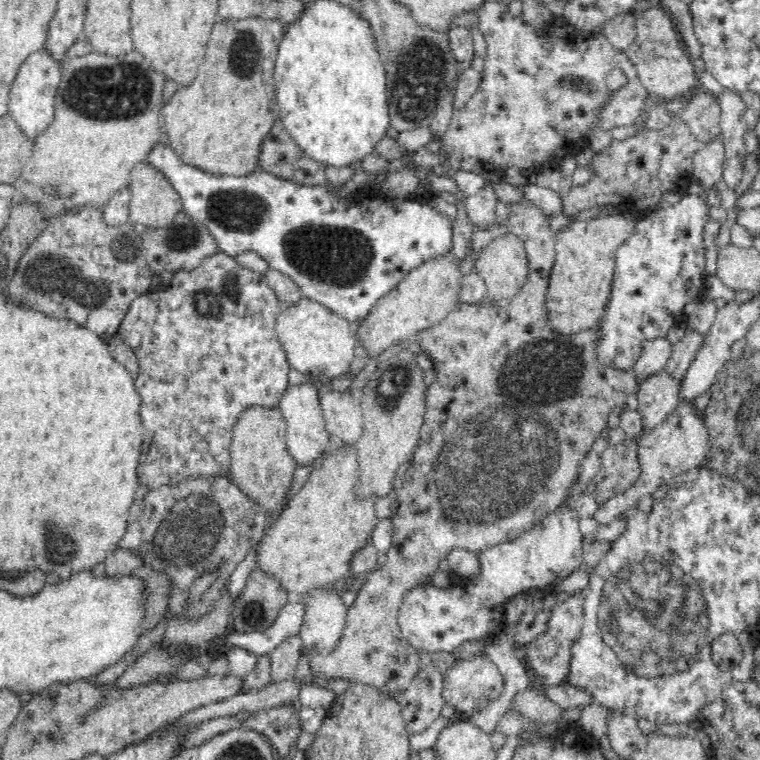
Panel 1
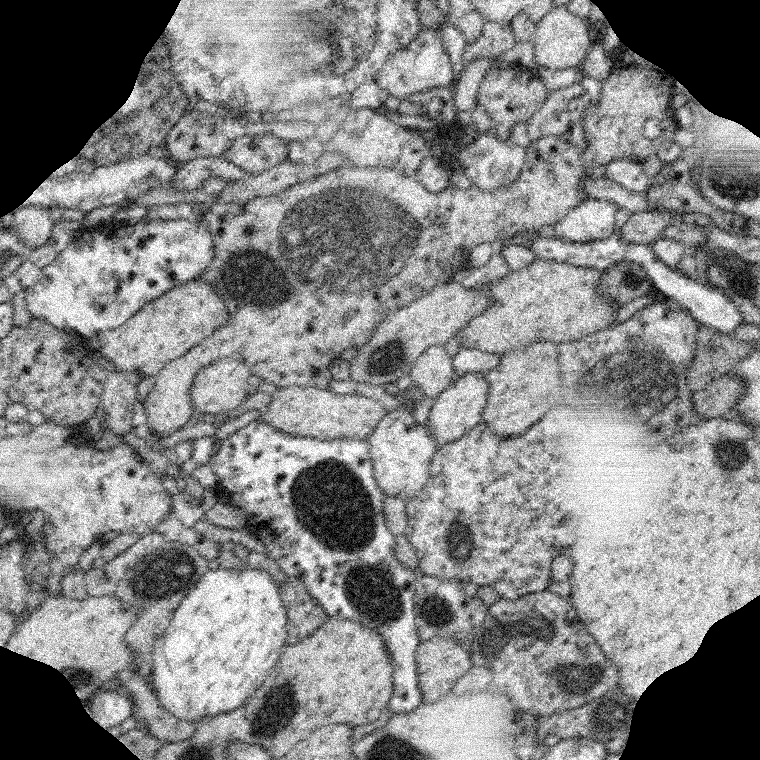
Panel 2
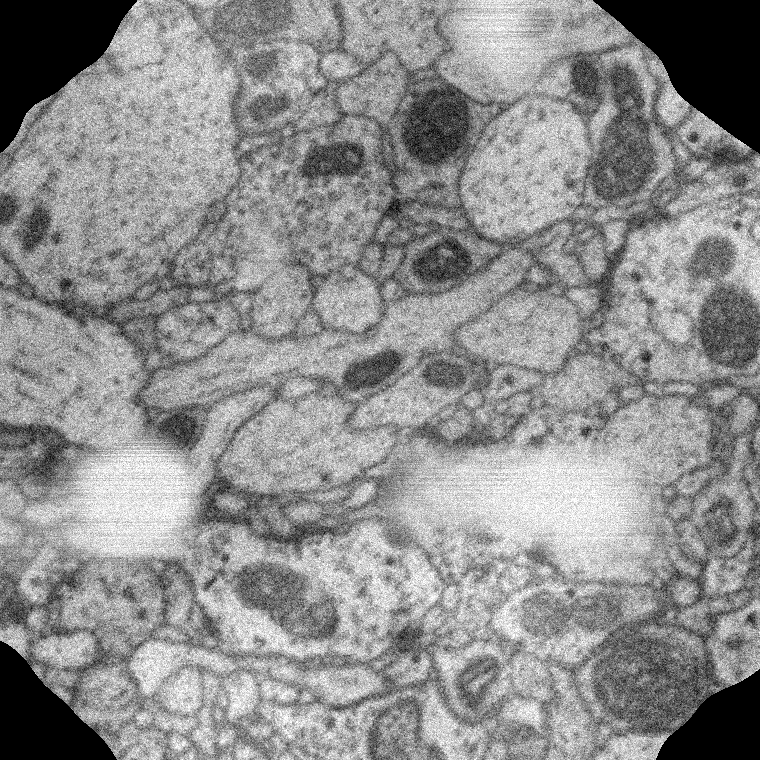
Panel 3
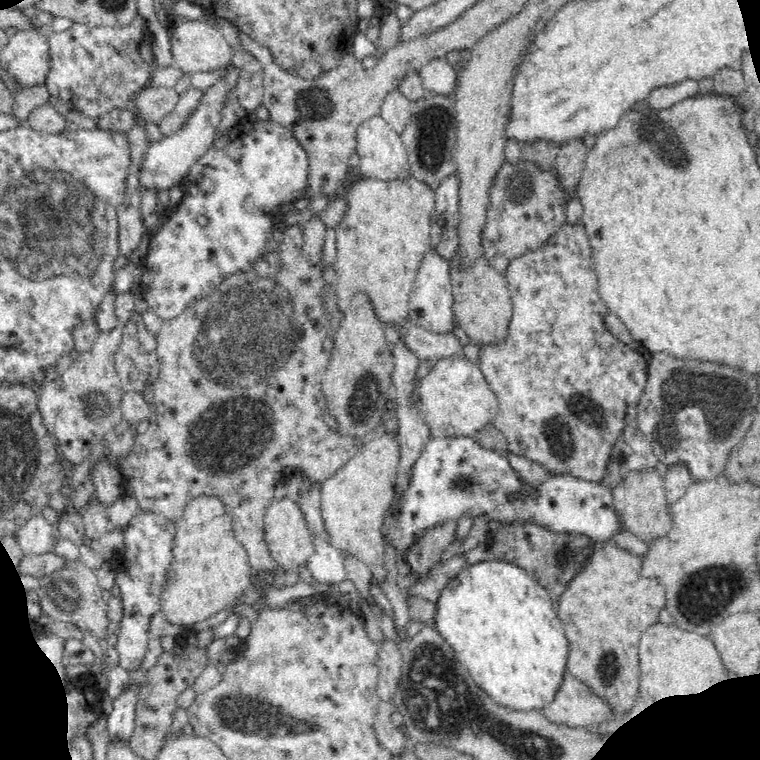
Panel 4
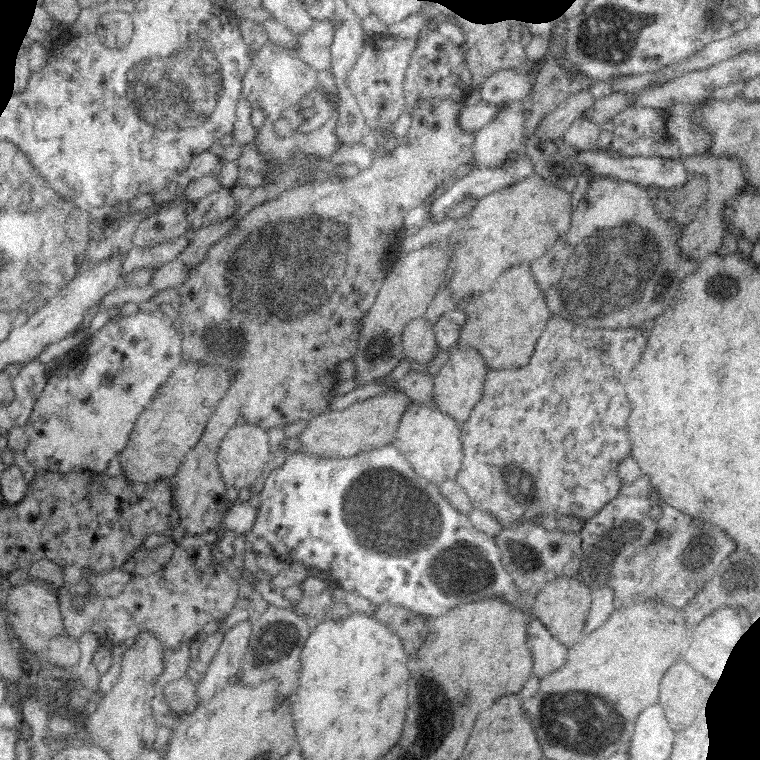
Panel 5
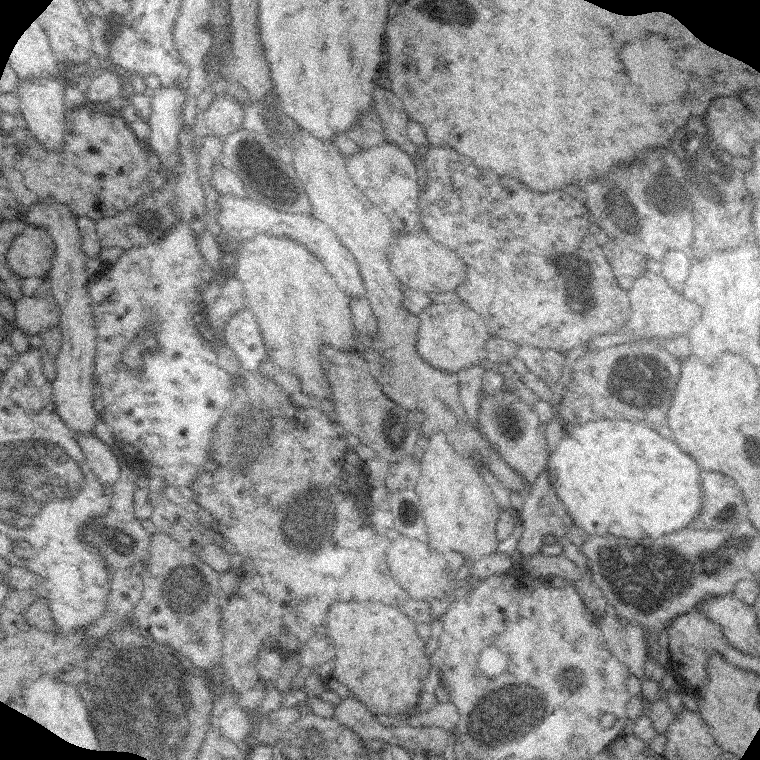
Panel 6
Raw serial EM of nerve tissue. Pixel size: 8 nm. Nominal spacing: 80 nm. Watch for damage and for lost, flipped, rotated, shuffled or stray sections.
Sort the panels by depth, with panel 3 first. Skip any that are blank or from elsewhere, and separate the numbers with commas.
3, 6, 4, 1, 2, 5

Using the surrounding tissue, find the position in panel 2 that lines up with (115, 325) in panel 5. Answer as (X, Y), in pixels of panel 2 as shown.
(166, 215)

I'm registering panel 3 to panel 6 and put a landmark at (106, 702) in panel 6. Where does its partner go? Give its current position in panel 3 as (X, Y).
(637, 715)

